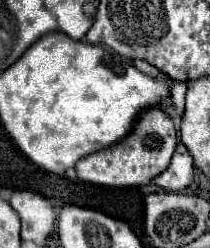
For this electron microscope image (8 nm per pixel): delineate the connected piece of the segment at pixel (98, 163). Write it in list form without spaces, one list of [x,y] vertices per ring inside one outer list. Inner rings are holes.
[[[154,108],[140,116],[132,134],[128,134],[122,142],[114,144],[112,148],[98,150],[98,152],[82,158],[80,162],[76,162],[76,172],[78,172],[80,180],[98,184],[98,186],[112,186],[112,188],[146,186],[152,182],[152,178],[156,178],[158,174],[162,174],[168,168],[176,142],[178,142],[176,128],[174,128],[170,116],[166,116],[160,108]]]

